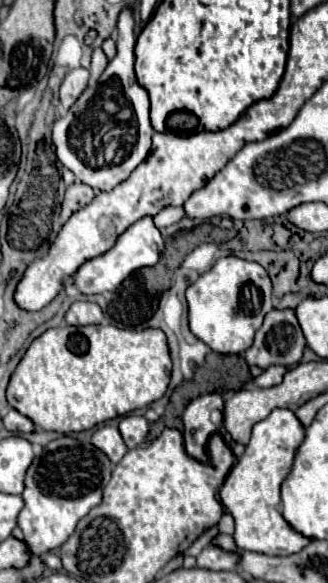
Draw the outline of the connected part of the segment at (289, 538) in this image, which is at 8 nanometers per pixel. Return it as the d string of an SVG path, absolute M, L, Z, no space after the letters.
M275 408L265 420L253 426L253 436L245 446L243 456L227 474L219 492L225 510L235 520L233 538L241 550L269 554L269 556L289 556L303 550L311 542L309 538L295 532L277 510L277 504L281 502L279 498L281 482L291 470L293 456L301 440L303 440L303 426L299 424L299 420L291 410Z

